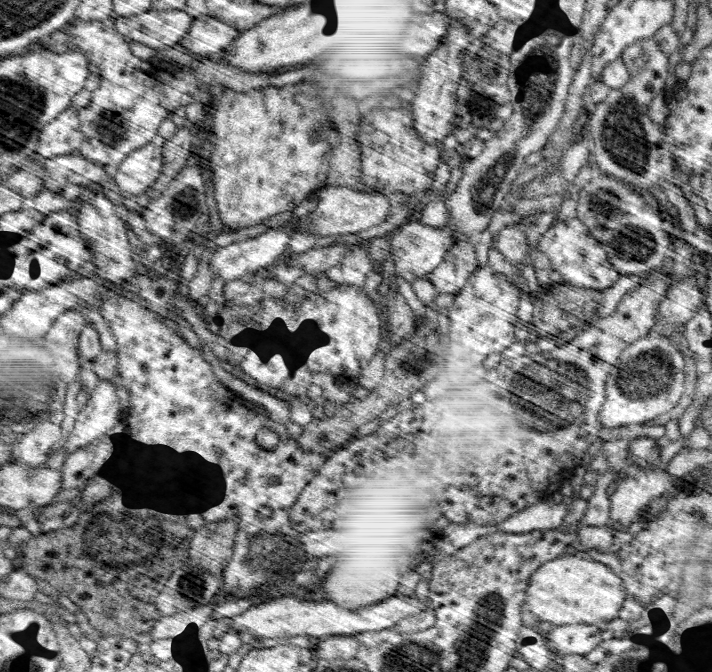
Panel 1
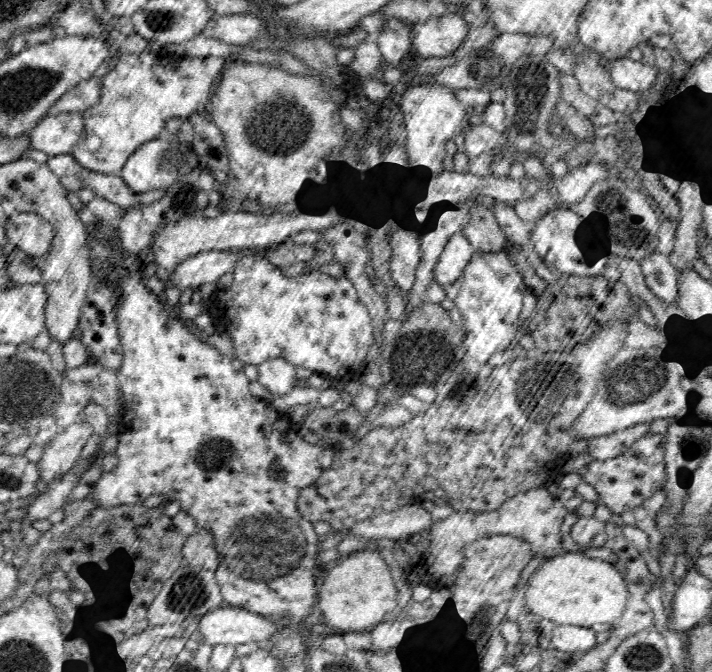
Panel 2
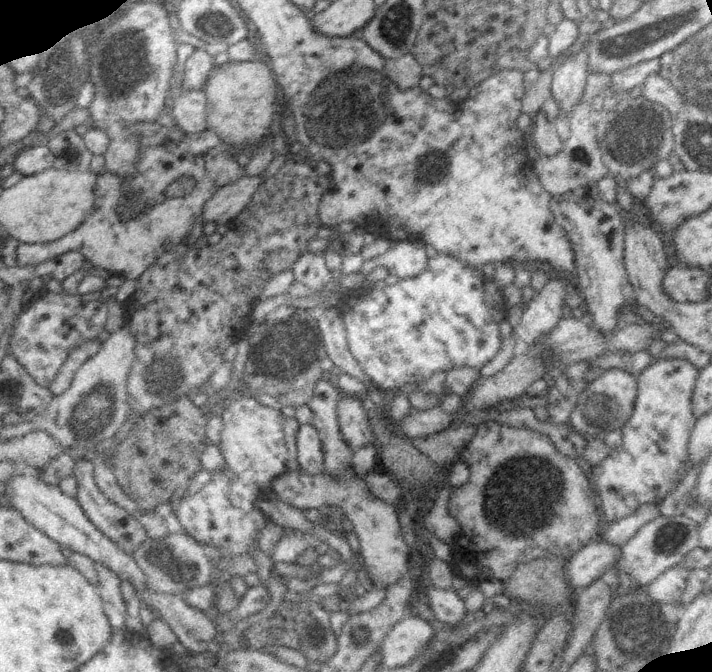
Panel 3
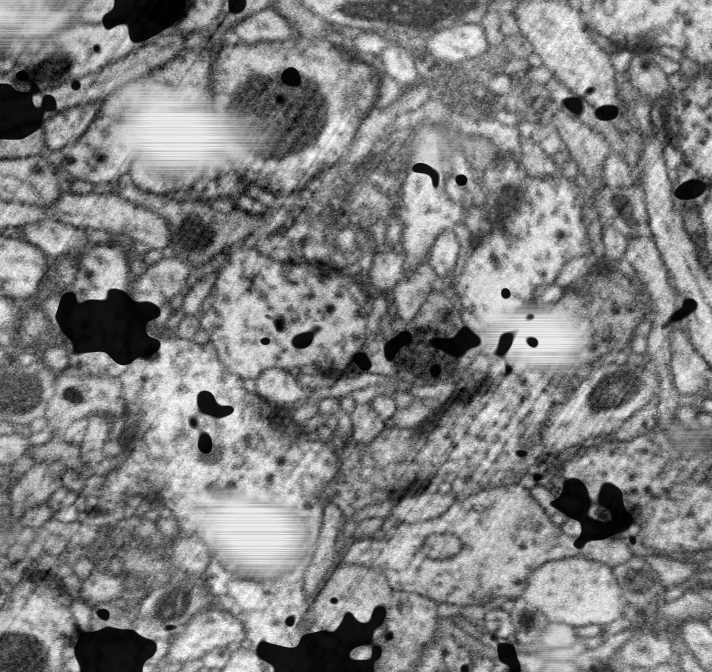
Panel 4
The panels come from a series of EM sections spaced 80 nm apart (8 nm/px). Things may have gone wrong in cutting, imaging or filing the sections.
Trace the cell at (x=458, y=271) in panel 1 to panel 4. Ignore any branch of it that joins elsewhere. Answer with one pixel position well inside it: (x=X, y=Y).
(x=444, y=255)

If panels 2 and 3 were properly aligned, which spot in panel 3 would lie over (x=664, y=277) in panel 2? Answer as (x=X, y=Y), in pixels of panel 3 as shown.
(x=107, y=526)

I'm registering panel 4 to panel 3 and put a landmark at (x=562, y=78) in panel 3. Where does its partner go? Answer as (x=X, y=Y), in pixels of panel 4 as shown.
(x=56, y=475)

